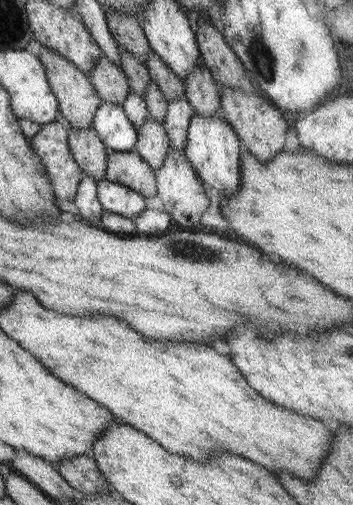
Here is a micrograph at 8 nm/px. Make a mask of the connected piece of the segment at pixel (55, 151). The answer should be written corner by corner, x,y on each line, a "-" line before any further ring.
19,119
18,124
22,130
22,134
30,140
32,150
40,156
42,164
48,172
52,190
57,200
70,200
72,202
78,192
78,185
85,177
85,172
78,166
78,163
72,156
69,140
68,130
57,121
50,122
50,124
36,124
32,120

